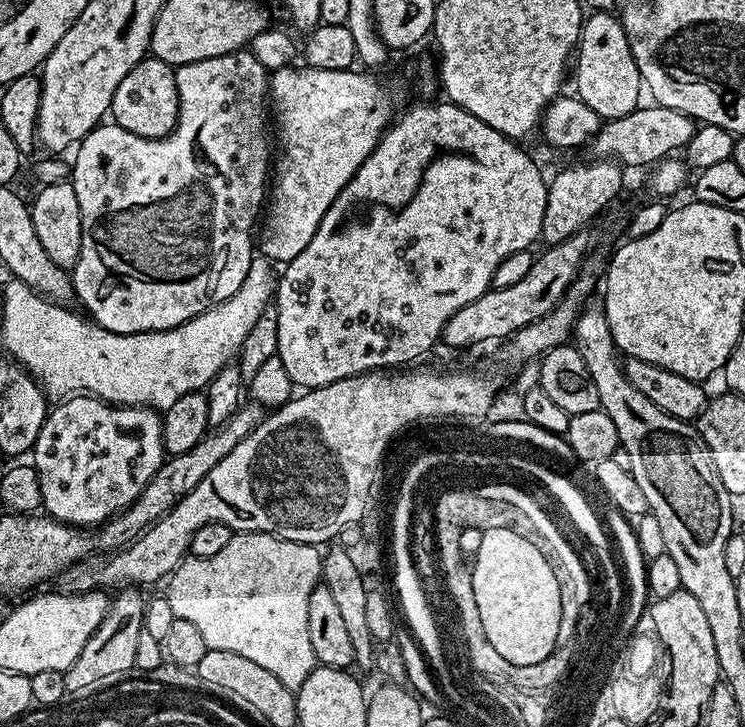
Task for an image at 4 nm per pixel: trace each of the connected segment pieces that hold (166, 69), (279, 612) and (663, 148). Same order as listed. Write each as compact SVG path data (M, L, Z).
M145 58L138 61L134 70L130 70L126 78L122 78L118 90L114 90L110 116L115 124L122 126L122 130L130 130L130 134L157 140L174 130L179 109L176 68L155 58Z
M237 532L230 538L230 542L226 542L225 548L218 550L218 554L214 554L210 558L189 555L181 560L176 571L167 577L166 595L170 602L170 610L174 610L176 619L194 622L194 626L198 626L202 638L206 638L208 649L230 650L230 654L242 654L242 658L250 658L250 662L258 662L258 666L270 670L270 674L274 674L274 678L278 678L278 682L282 682L282 686L295 690L302 686L302 682L306 682L312 669L317 667L314 646L310 646L310 626L307 621L307 611L309 610L310 594L321 581L322 575L323 555L315 545L296 543L293 540L284 540L278 536L268 536L264 532Z
M653 103L652 108L641 106L617 120L601 123L596 136L590 141L592 156L616 161L629 169L640 168L643 164L655 165L657 162L679 153L694 138L697 121L678 110L663 108Z

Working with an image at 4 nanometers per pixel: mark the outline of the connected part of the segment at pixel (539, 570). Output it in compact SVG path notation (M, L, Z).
M515 527L490 528L481 536L476 565L470 573L486 638L506 662L536 668L558 647L562 594L555 570L529 537Z

